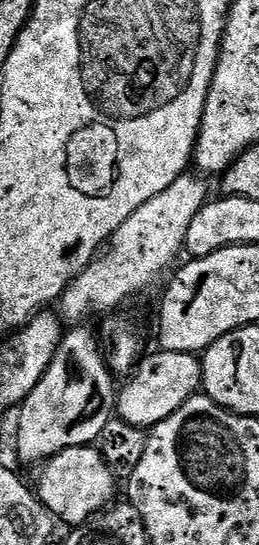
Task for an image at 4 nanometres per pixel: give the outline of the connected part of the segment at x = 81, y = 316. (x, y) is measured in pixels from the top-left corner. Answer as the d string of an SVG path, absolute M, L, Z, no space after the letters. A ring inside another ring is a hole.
M199 175L191 176L178 177L173 183L169 183L169 187L165 187L165 191L161 191L161 195L153 195L153 199L149 199L149 203L137 207L137 211L133 211L133 215L129 215L129 219L125 219L125 223L121 223L121 227L117 227L117 231L111 236L102 256L92 261L90 265L85 267L85 271L81 271L81 275L77 275L71 280L67 290L57 302L57 312L64 326L75 327L80 323L90 322L87 320L98 309L107 309L103 311L118 310L130 297L145 292L167 268L170 270L176 264L176 262L174 263L175 256L179 252L182 254L185 249L189 223L193 223L197 211L201 211L209 200L207 185L203 182L206 180Z

